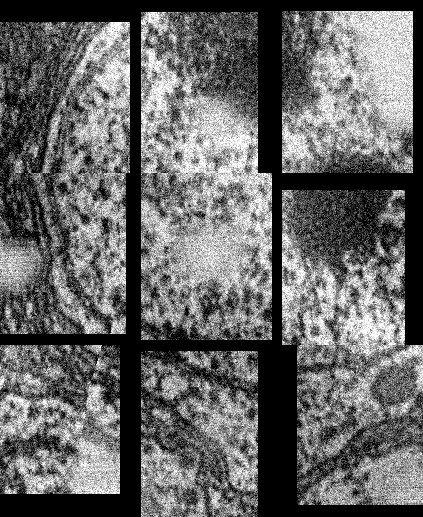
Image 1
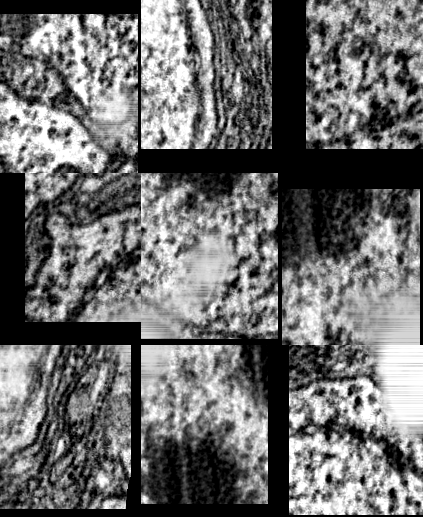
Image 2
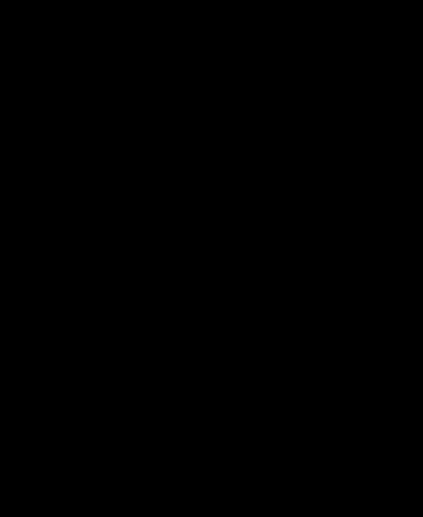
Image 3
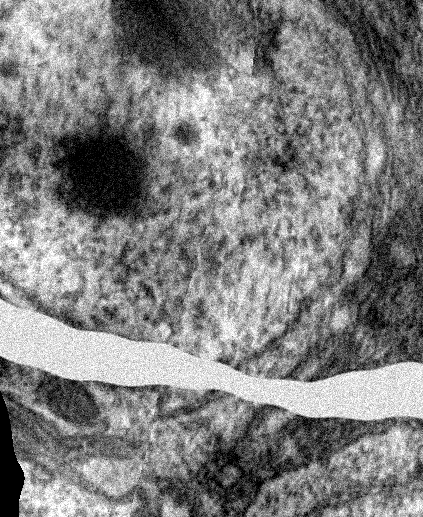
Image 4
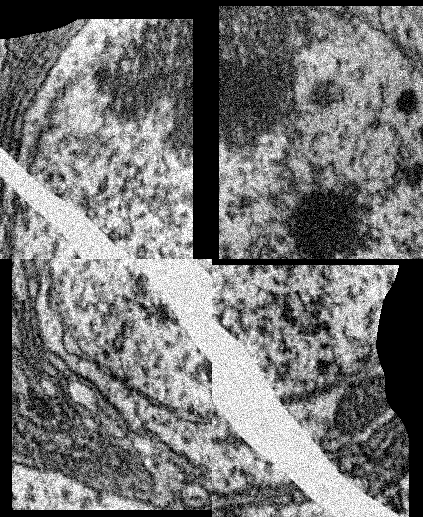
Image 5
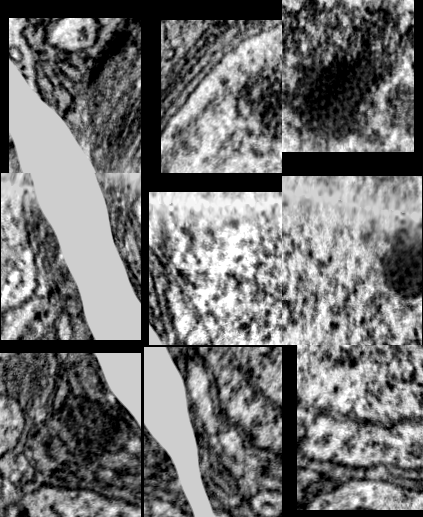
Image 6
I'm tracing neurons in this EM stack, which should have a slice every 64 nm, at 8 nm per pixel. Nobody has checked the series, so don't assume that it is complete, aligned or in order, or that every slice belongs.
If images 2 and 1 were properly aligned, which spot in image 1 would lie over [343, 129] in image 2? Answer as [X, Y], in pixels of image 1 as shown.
[199, 360]

